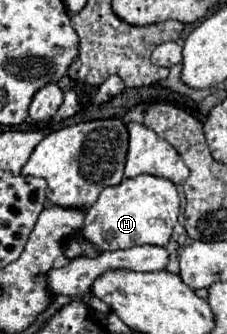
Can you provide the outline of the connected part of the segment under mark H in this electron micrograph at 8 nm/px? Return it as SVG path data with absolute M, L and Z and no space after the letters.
M158 176L126 178L118 186L108 186L100 192L98 200L86 210L82 236L96 244L100 250L122 250L140 244L166 246L172 228L180 214L180 196L176 184Z

